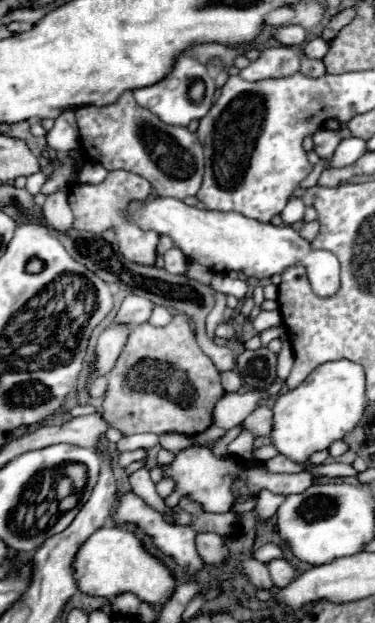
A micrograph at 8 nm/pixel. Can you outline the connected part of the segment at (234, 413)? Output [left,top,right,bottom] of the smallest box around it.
[194,390,268,444]

